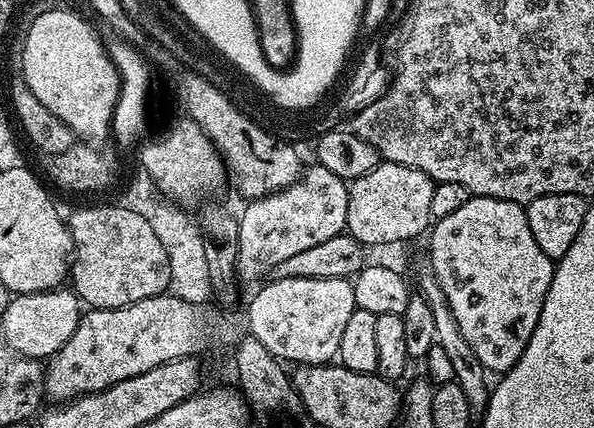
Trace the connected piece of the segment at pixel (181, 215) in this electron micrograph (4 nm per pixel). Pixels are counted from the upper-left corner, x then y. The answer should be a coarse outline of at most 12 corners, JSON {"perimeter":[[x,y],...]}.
{"perimeter":[[137,170],[120,204],[150,223],[170,261],[171,296],[211,296],[197,222]]}

